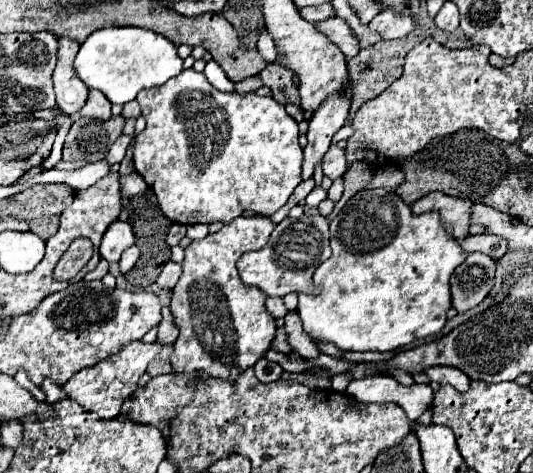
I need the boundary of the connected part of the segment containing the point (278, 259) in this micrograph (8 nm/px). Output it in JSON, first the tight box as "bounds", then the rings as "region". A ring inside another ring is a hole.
{"bounds":[238,214,332,296],"region":[[[320,214],[300,218],[284,218],[272,232],[268,244],[260,250],[246,252],[238,260],[238,272],[244,284],[256,286],[268,296],[286,296],[290,292],[314,292],[312,274],[332,254],[328,220]],[[318,260],[318,262],[316,262]]]}

